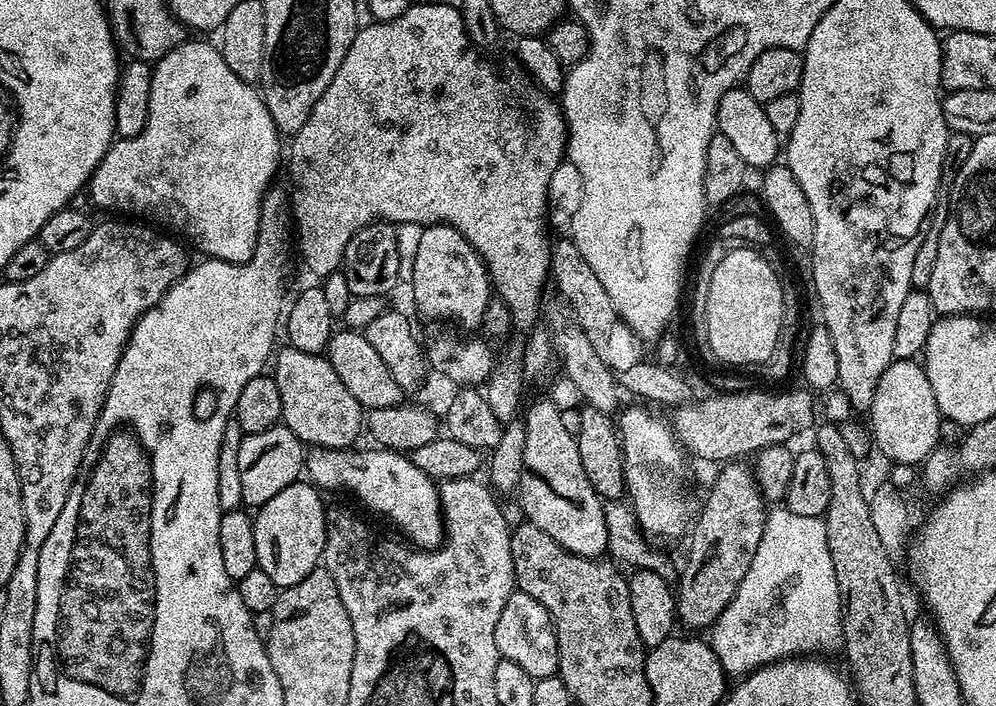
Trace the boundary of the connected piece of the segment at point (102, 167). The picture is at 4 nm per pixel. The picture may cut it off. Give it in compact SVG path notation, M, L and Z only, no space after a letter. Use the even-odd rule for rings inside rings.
M185 39L170 54L166 54L161 60L155 61L152 69L152 85L150 86L150 110L146 118L146 126L142 134L138 134L129 140L117 139L112 147L105 151L102 162L94 170L90 181L92 188L92 200L100 208L121 208L121 213L137 212L137 217L153 216L164 224L173 228L173 233L179 234L185 241L193 240L204 251L205 257L213 260L225 260L227 264L246 264L252 258L256 250L256 238L260 235L260 201L264 193L273 183L272 175L276 172L276 159L280 156L280 144L274 122L270 118L270 110L264 105L264 97L249 81L238 78L230 66L226 66L226 58L222 58L219 47L215 43L207 44L207 39Z

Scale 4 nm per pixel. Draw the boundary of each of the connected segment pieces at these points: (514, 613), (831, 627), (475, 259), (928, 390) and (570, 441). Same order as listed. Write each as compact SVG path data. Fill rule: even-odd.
M519 590L509 594L506 606L502 606L502 615L498 617L498 626L494 626L494 642L503 659L518 662L518 666L522 666L535 681L559 673L558 638L552 616L546 606L542 606L538 598L530 598L530 594Z
M783 506L773 507L765 515L762 538L758 542L758 548L754 550L754 558L750 562L750 568L746 570L746 576L742 578L742 582L738 586L734 598L730 598L726 610L722 610L722 614L718 617L715 624L712 625L710 629L710 643L725 673L729 677L736 676L735 678L743 677L755 669L764 667L765 664L775 664L789 658L800 658L805 654L828 654L824 652L830 651L831 648L839 649L841 647L842 601L840 599L840 591L838 590L838 578L834 574L834 562L830 562L830 546L826 542L826 526L821 517L794 514L789 508Z
M429 224L424 228L410 287L412 300L426 319L453 320L464 328L479 329L483 325L484 311L494 296L484 260L468 239L449 224Z
M893 359L890 366L878 378L872 405L866 409L872 419L871 443L888 460L896 464L923 465L925 458L940 444L939 424L942 419L930 378L926 378L923 363L915 359Z
M544 398L529 408L527 405L524 473L518 489L520 504L528 515L525 516L527 523L546 530L567 552L600 558L608 552L605 501L600 499L594 486L590 486L590 478L586 478L586 470L582 470L582 458L578 458L573 429L568 429L567 422L560 416L563 416L561 409L551 399Z

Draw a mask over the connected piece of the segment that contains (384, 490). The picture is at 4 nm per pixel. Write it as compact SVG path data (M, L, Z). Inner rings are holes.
M379 446L360 447L313 447L306 456L307 479L317 489L341 488L342 491L357 496L370 511L397 524L417 549L431 550L440 547L444 543L446 529L437 481L420 470L412 461L411 455L391 452L389 448Z

